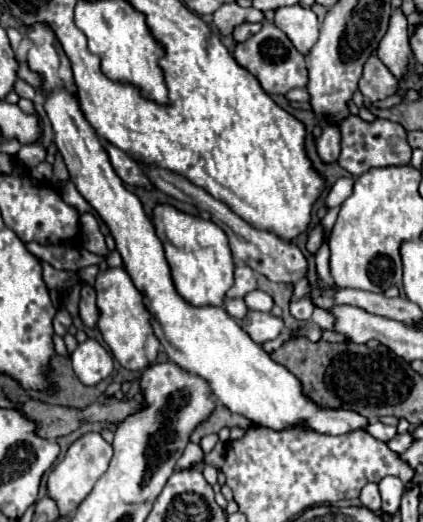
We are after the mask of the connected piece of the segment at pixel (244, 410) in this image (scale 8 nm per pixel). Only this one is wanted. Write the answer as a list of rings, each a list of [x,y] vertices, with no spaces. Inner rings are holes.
[[[39,22],[27,26],[25,36],[31,42],[27,52],[27,66],[41,76],[45,112],[51,120],[55,144],[65,160],[71,182],[109,226],[125,270],[129,272],[137,290],[143,294],[143,304],[151,314],[153,332],[165,348],[169,360],[185,372],[201,376],[223,406],[227,406],[231,412],[243,414],[257,426],[283,430],[287,426],[301,424],[321,434],[347,434],[353,430],[365,430],[369,420],[361,414],[353,410],[325,410],[313,404],[301,392],[301,382],[285,366],[273,362],[269,354],[259,344],[255,344],[241,330],[237,320],[233,320],[223,308],[195,308],[177,294],[169,264],[165,260],[163,244],[155,234],[153,222],[145,216],[139,198],[129,192],[121,178],[115,174],[101,138],[95,134],[95,128],[81,112],[71,64],[53,30]]]

